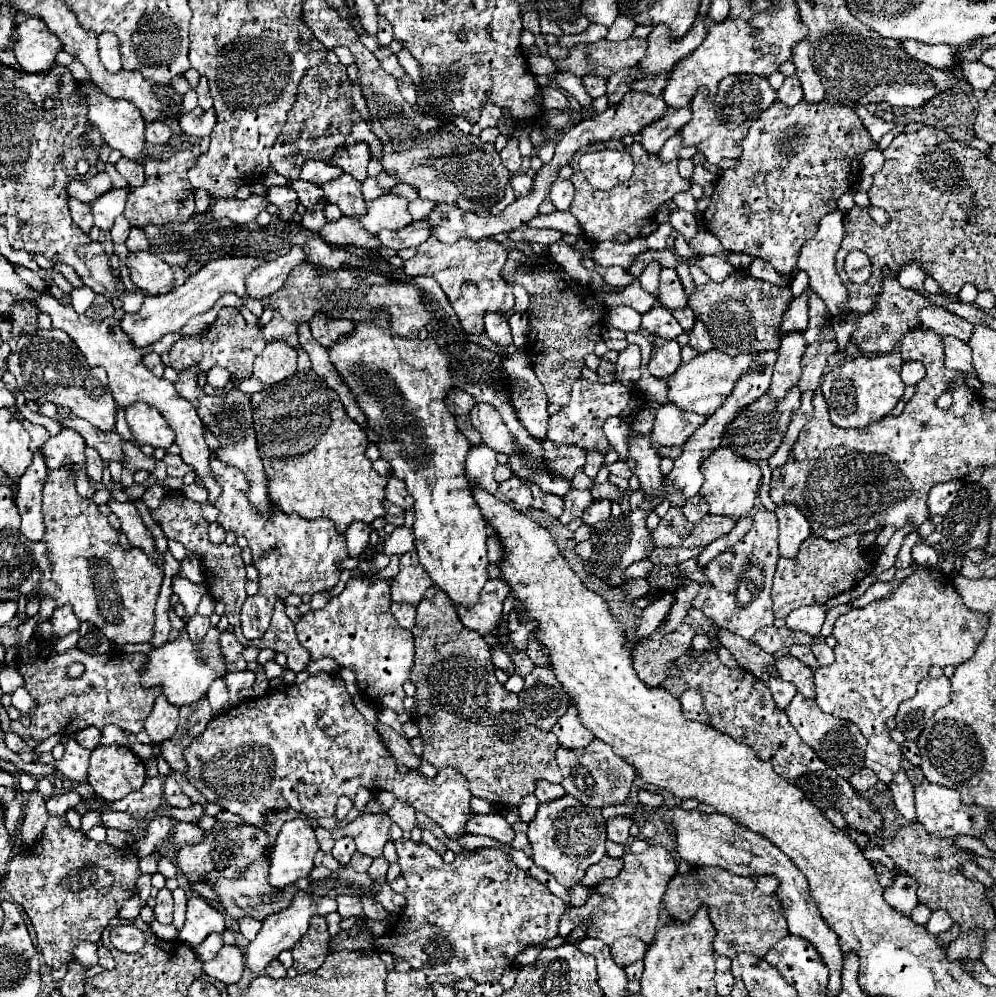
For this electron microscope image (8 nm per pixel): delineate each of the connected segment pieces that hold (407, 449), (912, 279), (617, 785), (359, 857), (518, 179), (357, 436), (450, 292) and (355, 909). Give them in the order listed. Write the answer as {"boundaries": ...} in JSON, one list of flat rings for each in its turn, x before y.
{"boundaries":[[[378,311,376,313,376,319,374,321,358,321,354,323,354,333,350,337,344,337,342,341,338,341,332,349,328,349,330,353,330,361,336,365,336,369,340,371,342,379,348,383,348,387,354,391,354,395,358,397,358,405,362,407,364,415,368,417,368,423,372,427,372,431,378,435,378,449,382,453,384,459,390,461,392,465,392,471,394,471,394,477,406,481,406,489,410,491,410,495,416,499,414,503,414,511,416,511,416,521,414,521,414,547,416,547,416,555,420,559,420,563,424,565,426,573,430,575,432,583,438,585,454,605,460,605,460,607,474,607,480,599,480,591,484,587,484,583,488,581,488,547,486,547,486,539,488,539,488,533,486,533,486,525,484,525,484,519,482,519,482,513,470,493,470,485,468,485,468,479,464,475,464,459,466,459,466,453,470,449,470,443,466,441,466,437,456,429,456,423,454,423,454,417,450,415,444,399,446,399,446,393,452,389,452,373,450,373,450,363,446,361,446,355,438,349,438,345,434,343,432,337,428,339,402,339,402,337,392,337,390,335,390,317,388,313,384,311]],[[906,265,906,267,902,267,902,269,900,269,898,279,900,279,902,287,908,287,908,289,912,289,912,291,920,293,920,291,924,289,926,273,924,273,924,269,922,269,922,267,918,267,918,265]],[[594,739,592,741,592,753,588,749,562,749,558,747,556,751,556,763,564,775,562,787,566,789,568,795,572,795,574,799,582,801,584,805,590,807,608,807,608,805,620,805,628,799,628,793,632,789,634,783,634,769,632,765,628,765,626,761,622,761,622,757,614,755,614,751,610,749,610,745]],[[354,853,352,855,352,861,348,863,348,867,350,869,354,869,354,871,358,871,358,873,364,873,364,871,368,871,368,867,370,867,370,863,372,863,372,859,370,857,366,857,366,855,362,855,362,853]],[[512,175,512,177,510,177,510,187,514,189,514,195,516,195,516,197,530,195,532,177,528,177,528,175]],[[312,369,296,371,292,377,254,393,252,407,258,451,268,477,268,497,284,513,298,513,304,519,326,517,334,521,340,533,344,533,354,521,370,525,376,517,384,517,382,501,386,499,384,489,388,485,388,477,378,475,372,469,372,461,366,457,366,447,370,445,368,435,346,415,338,393,330,389]],[[428,237,420,247,418,253,404,263,406,275,428,275,434,277,444,293,448,295,464,331,482,335,484,333,484,315,486,313,506,313,514,307,514,295,510,285,502,279,500,271,506,263,508,251,490,239,470,241,462,239,454,245,444,245,436,237]],[[340,895,338,899,338,913,342,919,348,919,348,917,364,917,364,911,362,911,362,903,358,897,350,897,350,895]]]}

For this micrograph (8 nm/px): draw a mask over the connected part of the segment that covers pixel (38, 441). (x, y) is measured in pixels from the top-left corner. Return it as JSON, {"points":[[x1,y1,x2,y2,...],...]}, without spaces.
{"points":[[22,421,22,425,24,425,24,429,30,433,30,449,32,451,38,451,40,449,40,445,50,437,50,433,44,429,44,427,40,427,40,425,34,425,34,423,30,423,30,421]]}

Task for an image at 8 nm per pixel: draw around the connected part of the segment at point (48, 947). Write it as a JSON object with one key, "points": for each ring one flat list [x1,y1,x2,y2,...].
{"points":[[50,817,38,845,8,863,4,889,28,913,46,965,60,969,68,965,80,941,96,943,100,939,124,901,136,893,138,877,138,857,130,847,118,849,106,841,96,843,78,829,68,827,64,817]]}

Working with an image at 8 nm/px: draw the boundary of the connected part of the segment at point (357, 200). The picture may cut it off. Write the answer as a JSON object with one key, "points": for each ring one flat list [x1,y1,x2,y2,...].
{"points":[[340,175,338,179,332,179,322,185,322,191,326,199,340,207,340,211,348,217,362,217,366,213,366,201,360,191,360,183,354,181,350,175]]}

